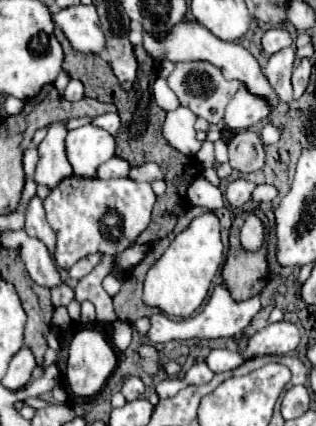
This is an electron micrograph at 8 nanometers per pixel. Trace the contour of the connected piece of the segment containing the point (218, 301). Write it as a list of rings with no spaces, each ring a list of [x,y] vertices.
[[[219,282],[207,304],[195,314],[195,316],[189,316],[189,318],[169,318],[167,314],[159,312],[159,314],[153,314],[151,316],[151,330],[149,330],[149,340],[153,344],[163,344],[163,342],[169,342],[169,340],[189,340],[189,338],[203,338],[203,340],[209,340],[209,338],[233,338],[237,334],[241,334],[241,330],[249,324],[249,320],[261,310],[261,302],[259,298],[249,298],[249,300],[243,300],[243,302],[237,302],[233,300],[229,288],[225,286],[225,282]]]

